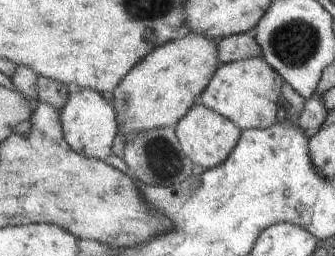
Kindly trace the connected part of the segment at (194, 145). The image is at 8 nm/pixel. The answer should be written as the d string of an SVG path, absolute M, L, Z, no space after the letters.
M200 102L189 110L189 113L175 126L184 154L198 166L210 170L222 164L233 153L238 141L241 140L242 130L222 114L206 108Z

